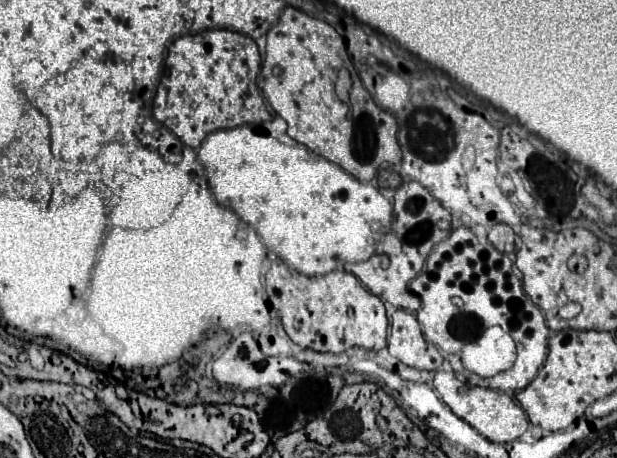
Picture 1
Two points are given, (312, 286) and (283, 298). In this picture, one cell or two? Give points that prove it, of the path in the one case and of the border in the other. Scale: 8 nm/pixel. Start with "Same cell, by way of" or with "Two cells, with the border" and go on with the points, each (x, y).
Same cell, by way of (285, 300)

